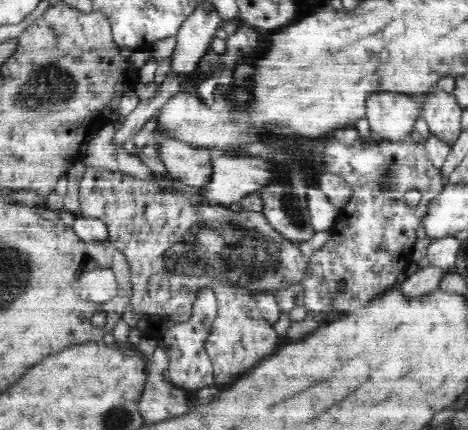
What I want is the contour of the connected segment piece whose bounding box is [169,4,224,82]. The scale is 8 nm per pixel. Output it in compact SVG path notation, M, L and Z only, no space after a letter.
M198 6L183 22L176 34L176 46L171 57L171 69L175 76L186 82L198 67L199 60L205 55L216 30L224 20L216 14L212 6Z

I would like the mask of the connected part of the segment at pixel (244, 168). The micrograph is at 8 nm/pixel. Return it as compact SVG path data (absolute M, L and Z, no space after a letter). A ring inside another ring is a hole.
M214 153L208 179L210 186L202 190L210 205L229 207L261 188L269 176L268 163L264 160L268 158Z

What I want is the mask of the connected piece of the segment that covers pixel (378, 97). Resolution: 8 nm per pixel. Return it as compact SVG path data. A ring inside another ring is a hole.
M396 92L370 93L366 107L365 117L372 135L391 142L409 140L422 112L422 103L414 102L411 95Z

